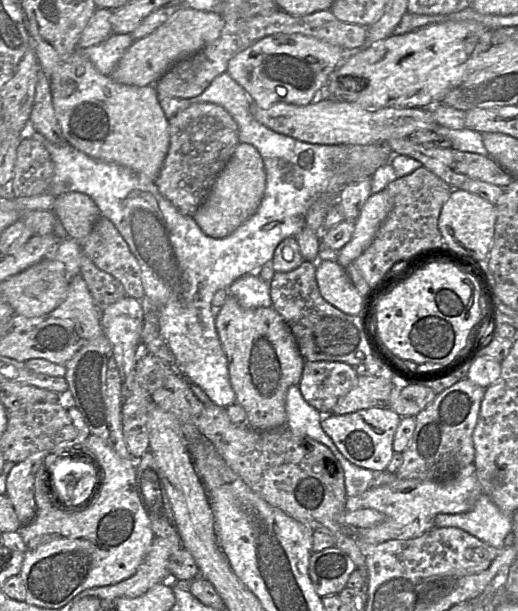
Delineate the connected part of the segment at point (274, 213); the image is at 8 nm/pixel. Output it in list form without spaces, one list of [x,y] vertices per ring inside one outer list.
[[[224,72],[216,76],[199,95],[191,98],[173,98],[158,95],[160,107],[167,120],[195,103],[213,103],[222,106],[238,125],[240,143],[251,144],[259,152],[266,172],[263,198],[255,214],[225,238],[206,235],[193,217],[182,214],[162,196],[154,182],[146,180],[131,169],[119,164],[96,160],[70,144],[55,145],[36,130],[28,129],[24,137],[35,137],[45,146],[54,162],[54,177],[49,195],[59,196],[79,192],[88,196],[98,207],[101,216],[109,219],[136,257],[144,289],[144,298],[157,312],[160,338],[175,354],[177,369],[193,384],[199,386],[217,406],[226,408],[235,404],[236,395],[229,381],[228,361],[215,325],[212,298],[219,289],[227,289],[236,279],[255,273],[273,258],[278,244],[288,237],[295,237],[303,228],[306,212],[320,194],[331,194],[331,147],[301,142],[278,134],[254,119],[250,111],[251,100],[245,90]]]

